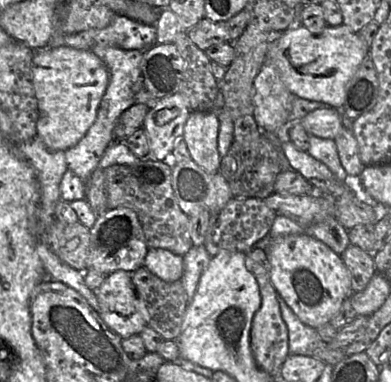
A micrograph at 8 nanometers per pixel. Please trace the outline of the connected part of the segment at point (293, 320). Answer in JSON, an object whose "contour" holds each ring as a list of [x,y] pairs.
{"contour":[[[276,293],[276,297],[282,318],[288,328],[289,354],[314,357],[332,366],[346,357],[344,349],[329,348],[328,343],[319,336],[317,329],[304,324],[279,293]]]}

